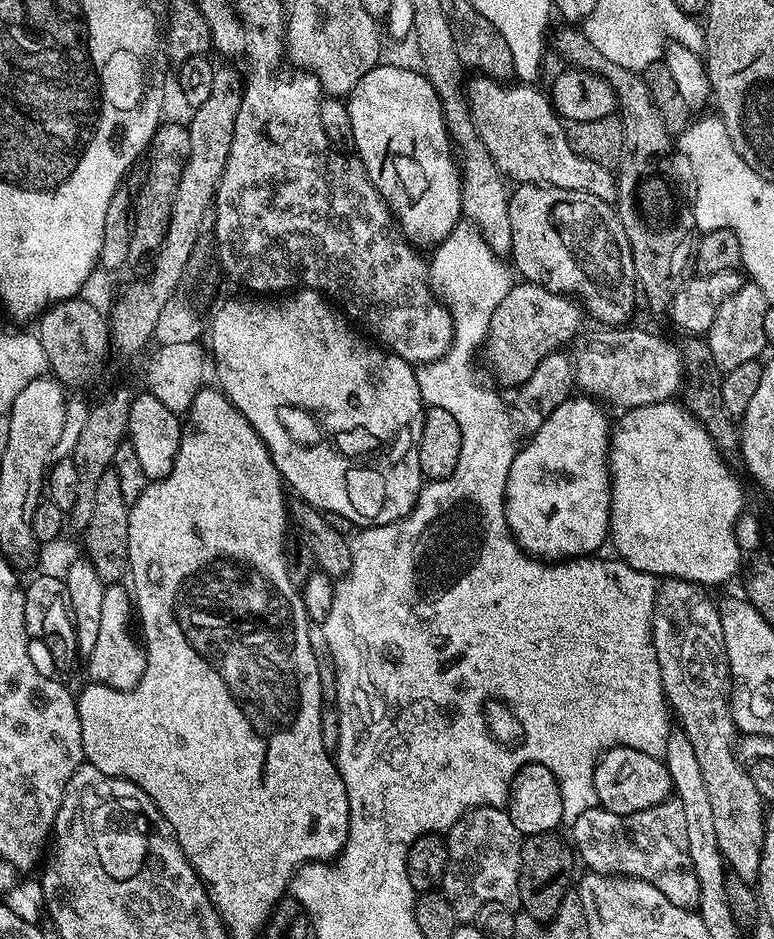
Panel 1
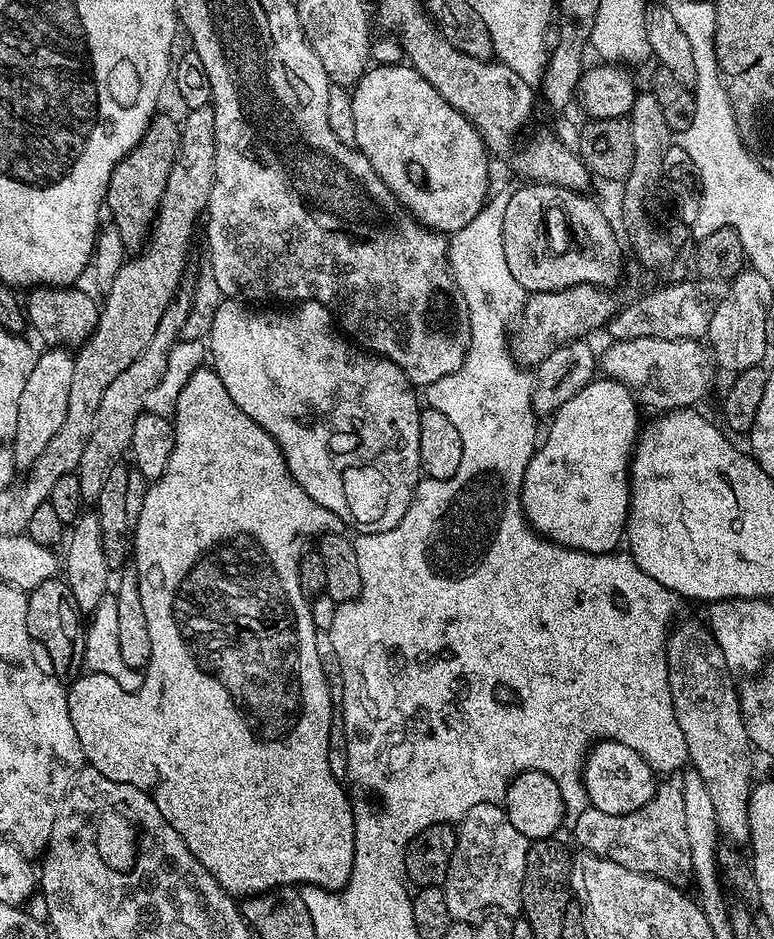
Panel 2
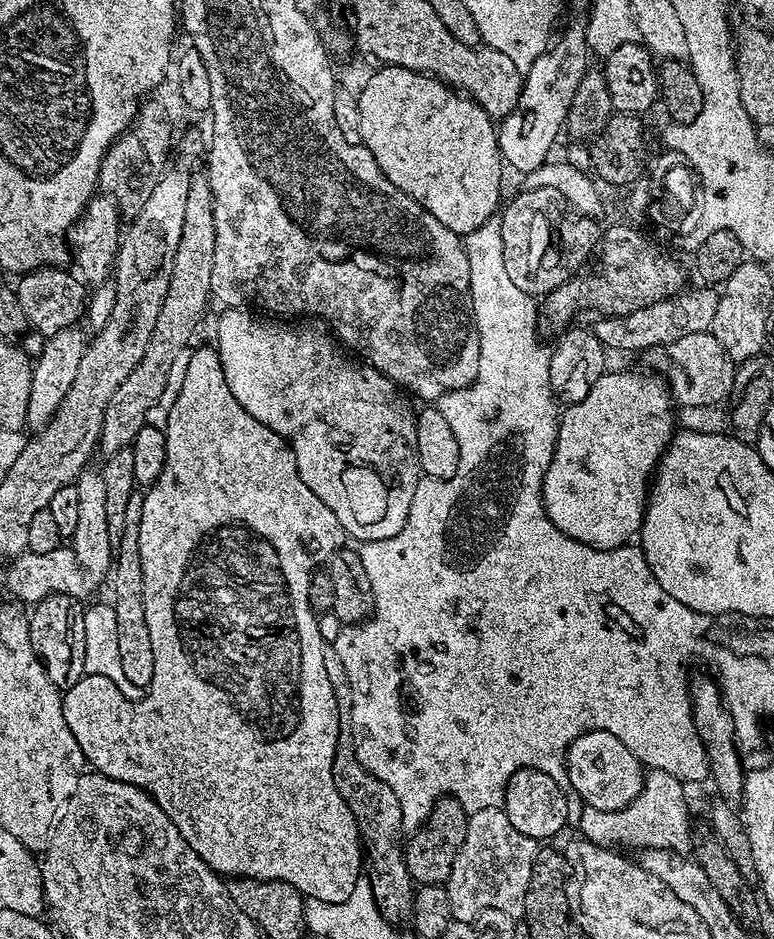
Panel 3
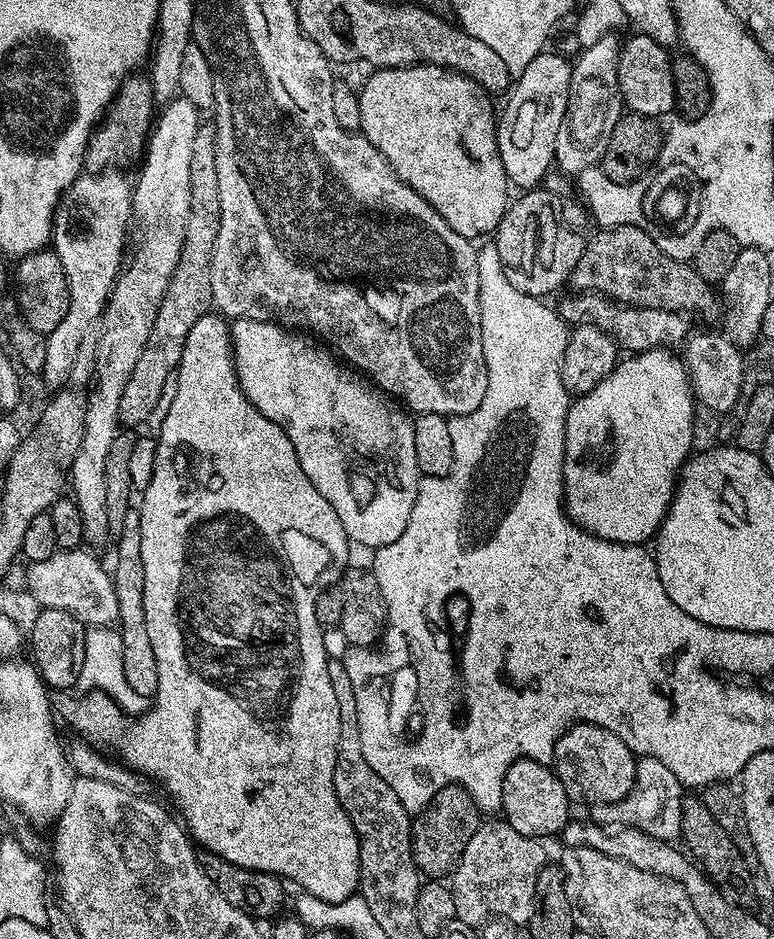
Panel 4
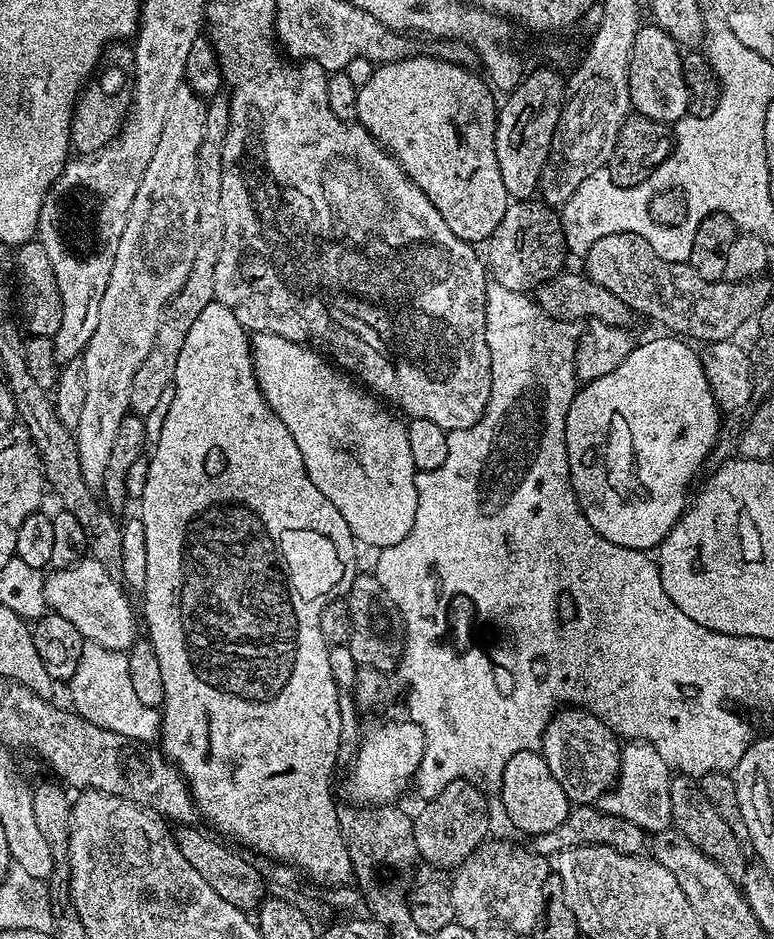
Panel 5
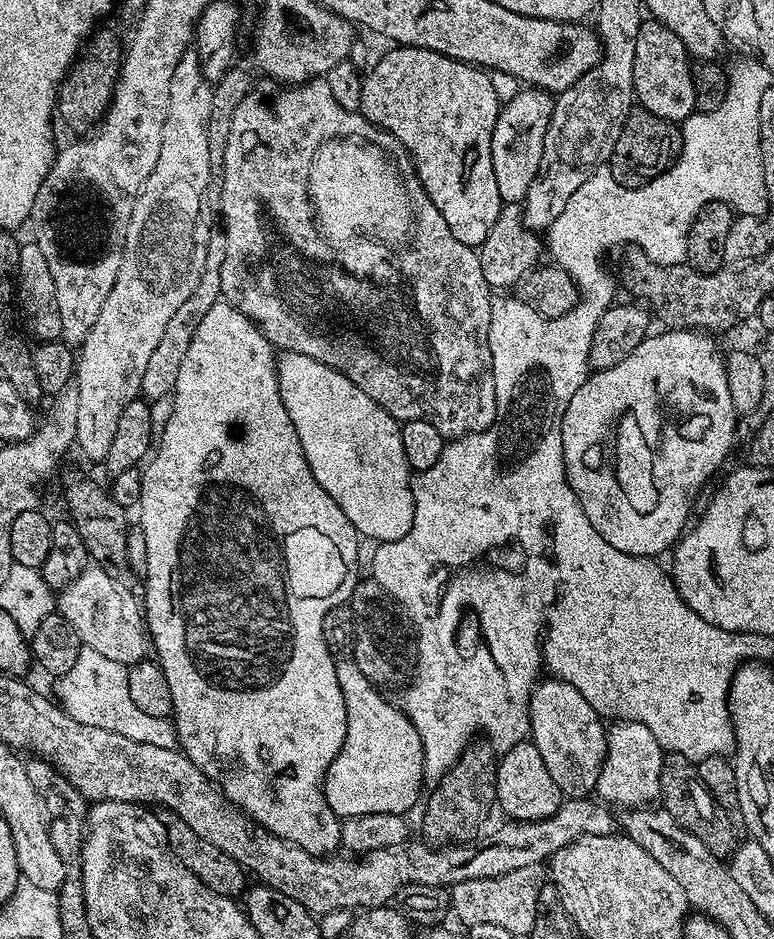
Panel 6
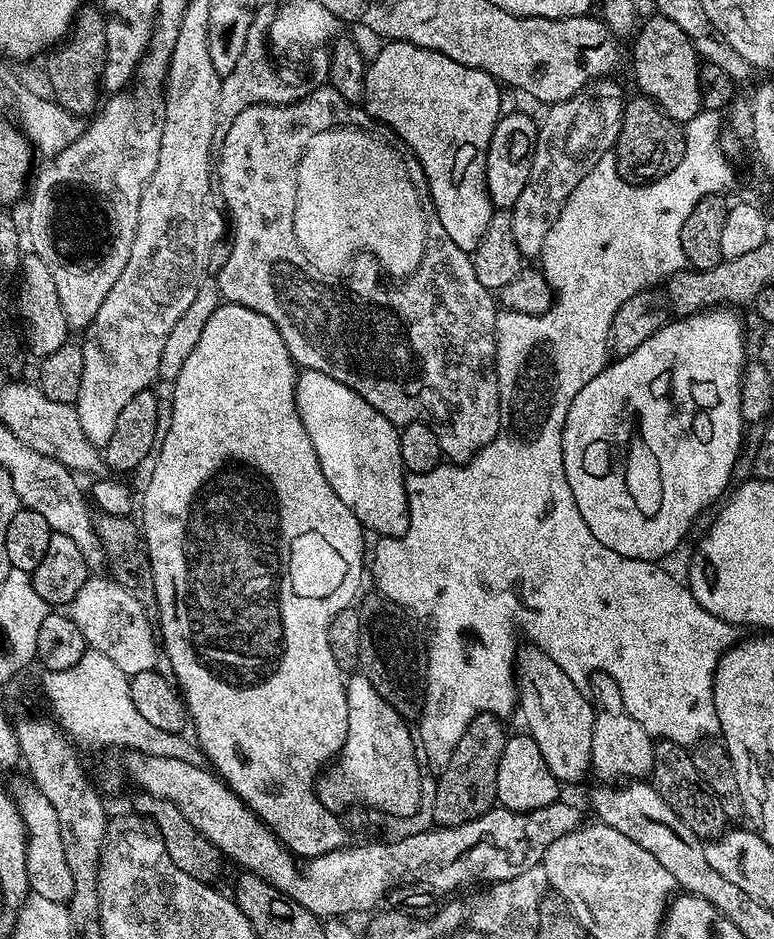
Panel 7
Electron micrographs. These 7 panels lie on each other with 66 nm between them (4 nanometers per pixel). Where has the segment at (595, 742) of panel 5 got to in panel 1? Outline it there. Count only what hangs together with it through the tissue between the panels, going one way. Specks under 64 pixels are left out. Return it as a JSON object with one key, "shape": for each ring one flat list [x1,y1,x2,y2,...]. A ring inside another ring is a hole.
{"shape":[[611,748,596,761,596,769,592,775,592,790,595,803,599,807,619,816,658,806,673,795,672,779,663,759,642,754,633,748]]}

